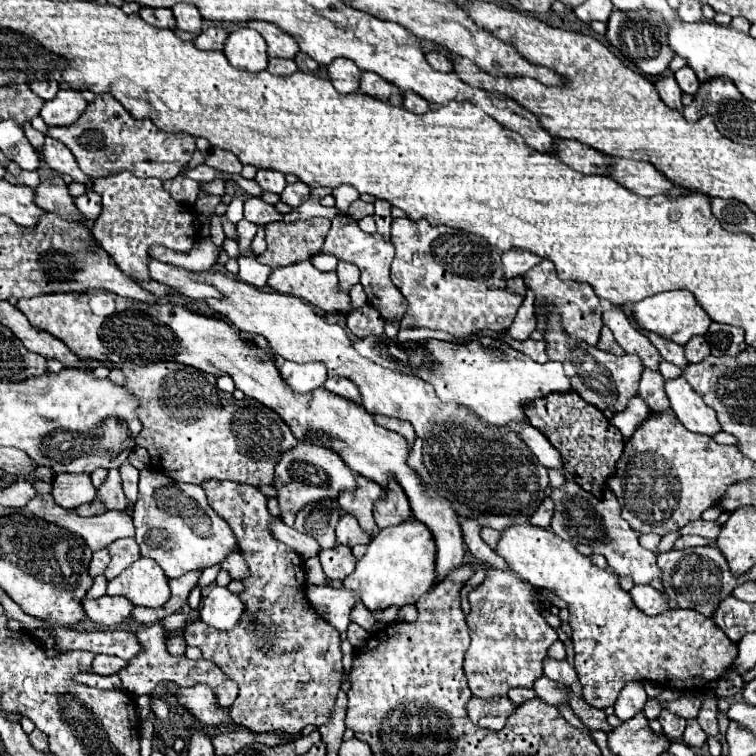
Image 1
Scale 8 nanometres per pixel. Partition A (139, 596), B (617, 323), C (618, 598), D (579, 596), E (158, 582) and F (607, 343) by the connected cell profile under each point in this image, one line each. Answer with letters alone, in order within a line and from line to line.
A E
B
C D
F

